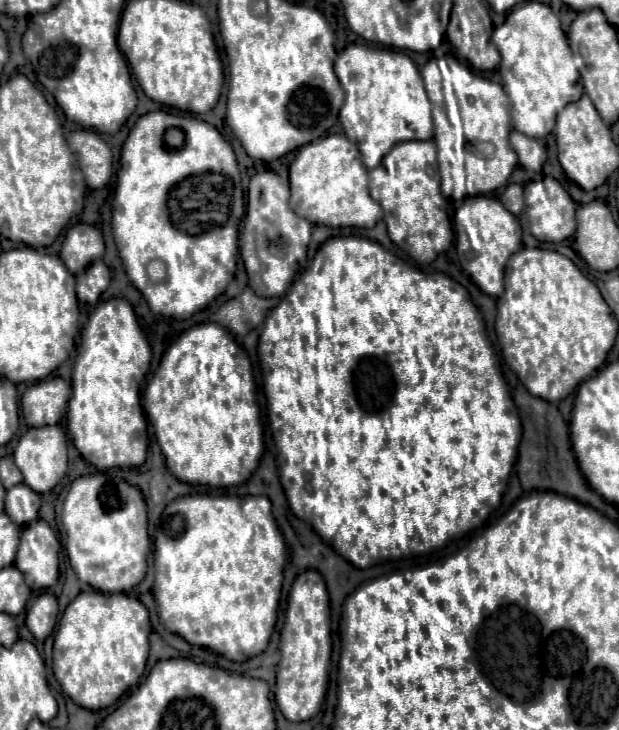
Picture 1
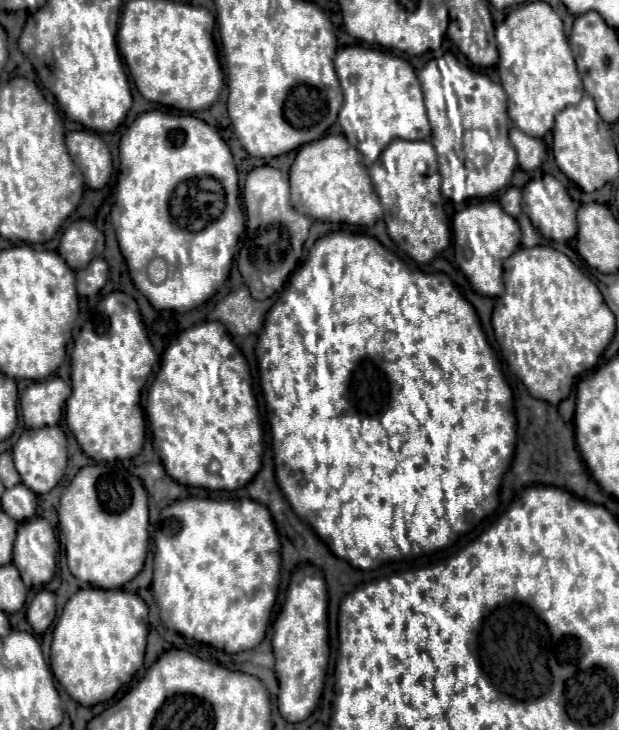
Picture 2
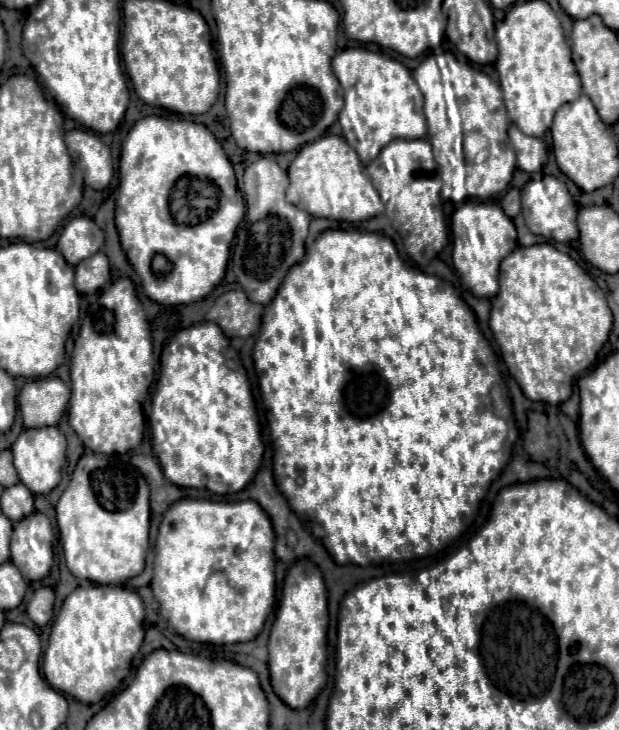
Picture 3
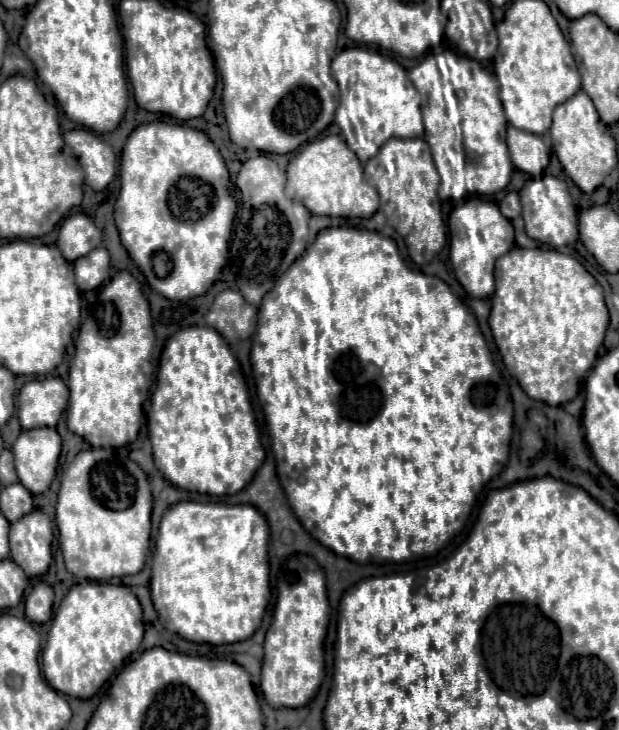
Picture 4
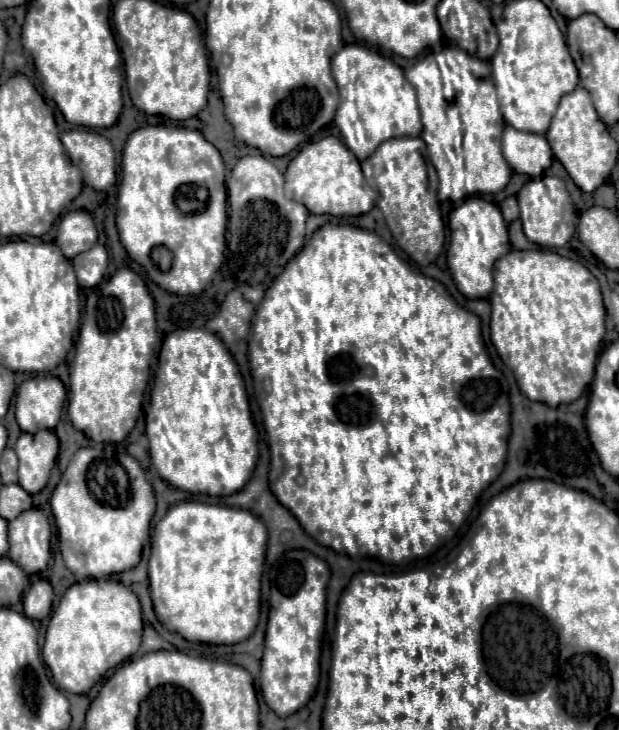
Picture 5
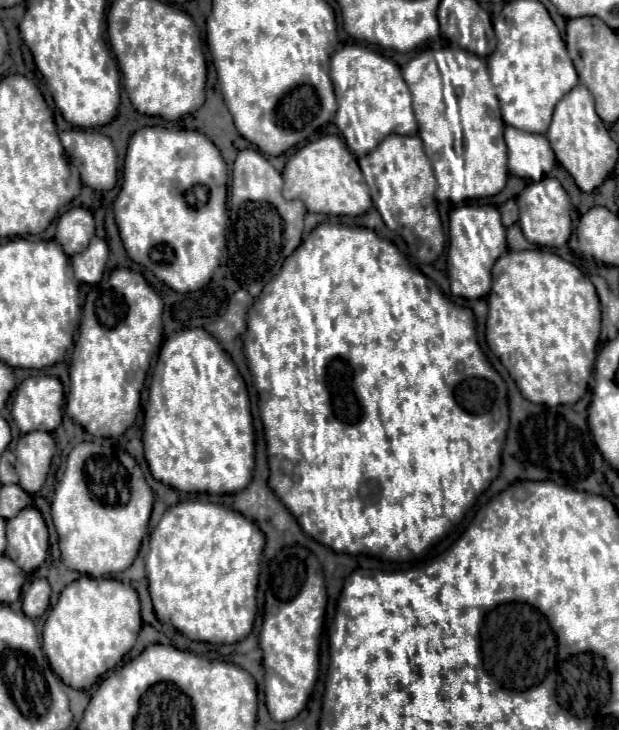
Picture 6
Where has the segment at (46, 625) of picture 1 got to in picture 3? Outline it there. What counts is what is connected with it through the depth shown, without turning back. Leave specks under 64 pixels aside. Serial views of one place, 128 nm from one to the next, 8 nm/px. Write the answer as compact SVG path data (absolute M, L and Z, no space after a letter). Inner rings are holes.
M42 586L30 598L26 606L26 614L36 626L46 626L52 620L52 612L54 612L54 590Z

